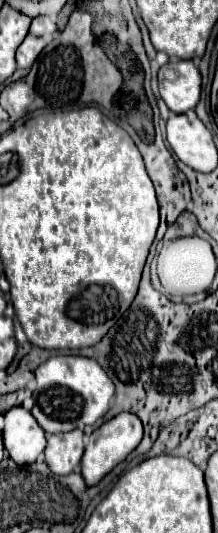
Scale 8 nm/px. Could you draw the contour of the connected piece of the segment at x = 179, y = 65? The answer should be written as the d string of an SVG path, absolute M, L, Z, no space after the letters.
M174 59L164 67L160 67L158 85L160 97L164 99L164 103L172 113L176 115L186 113L192 119L198 117L195 109L200 101L202 77L192 61Z

